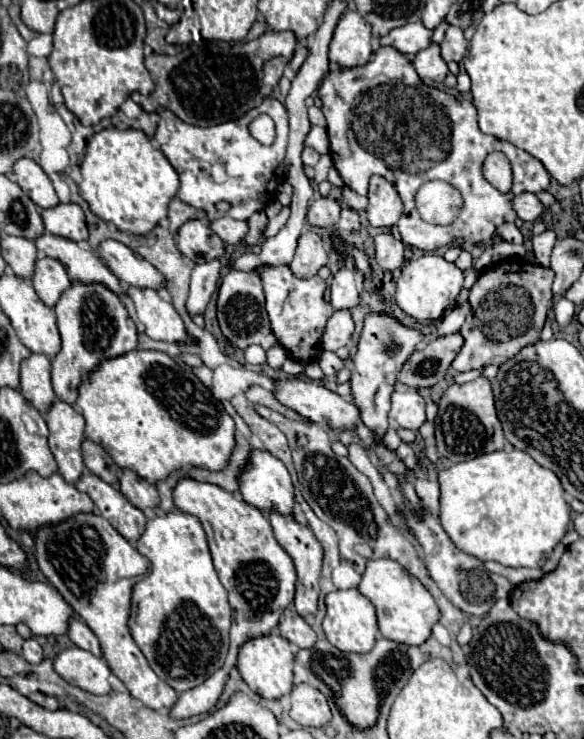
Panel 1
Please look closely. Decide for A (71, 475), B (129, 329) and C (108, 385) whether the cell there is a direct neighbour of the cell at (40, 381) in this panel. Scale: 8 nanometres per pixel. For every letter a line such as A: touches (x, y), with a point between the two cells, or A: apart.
A: touches (49, 407)
B: touches (51, 379)
C: apart

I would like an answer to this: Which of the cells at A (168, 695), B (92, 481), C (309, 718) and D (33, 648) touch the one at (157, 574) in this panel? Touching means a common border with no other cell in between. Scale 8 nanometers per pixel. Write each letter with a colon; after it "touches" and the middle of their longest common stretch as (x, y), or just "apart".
A: touches (129, 629)
B: touches (142, 532)
C: apart
D: apart

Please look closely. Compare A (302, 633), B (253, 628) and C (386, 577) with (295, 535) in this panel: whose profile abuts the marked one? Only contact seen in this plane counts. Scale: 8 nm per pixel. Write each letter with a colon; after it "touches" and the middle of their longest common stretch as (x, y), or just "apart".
A: touches (298, 614)
B: touches (287, 554)
C: apart

